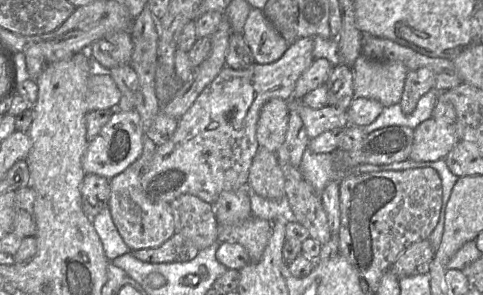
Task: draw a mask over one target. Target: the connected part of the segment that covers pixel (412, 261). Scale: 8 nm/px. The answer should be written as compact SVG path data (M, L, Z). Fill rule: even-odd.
M429 239L408 246L396 259L391 271L399 279L419 274L429 274L434 249Z

